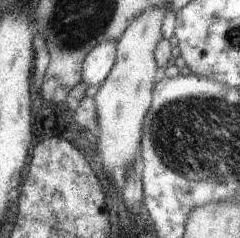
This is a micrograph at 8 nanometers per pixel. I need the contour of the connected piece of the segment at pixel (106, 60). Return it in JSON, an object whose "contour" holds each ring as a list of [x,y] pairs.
{"contour":[[[117,40],[101,42],[83,59],[81,78],[89,87],[100,85],[107,78],[115,64],[117,45]]]}

